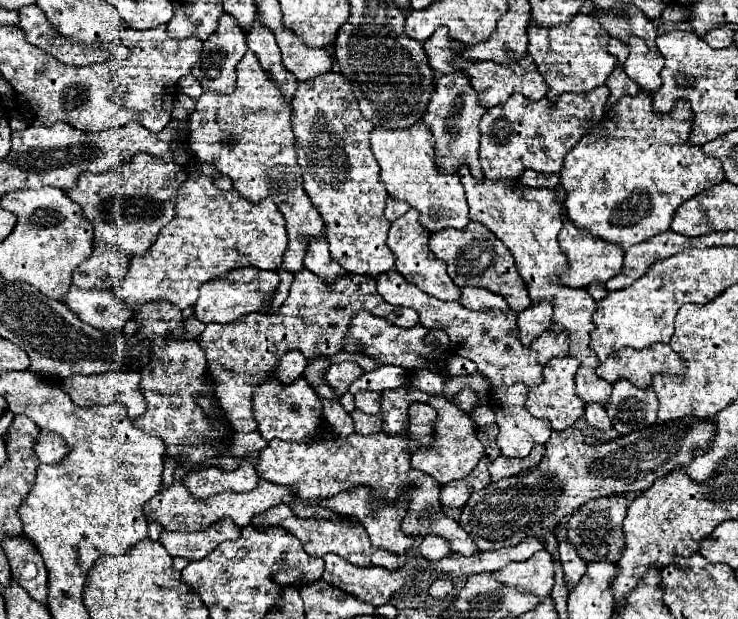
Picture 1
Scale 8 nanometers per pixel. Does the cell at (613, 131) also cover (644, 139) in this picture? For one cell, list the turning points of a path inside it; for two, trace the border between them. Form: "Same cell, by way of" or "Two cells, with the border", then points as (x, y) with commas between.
Same cell, by way of (621, 134)

